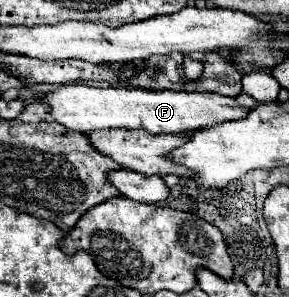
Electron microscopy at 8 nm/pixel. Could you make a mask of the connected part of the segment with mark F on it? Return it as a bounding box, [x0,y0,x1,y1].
[40,83,248,135]

